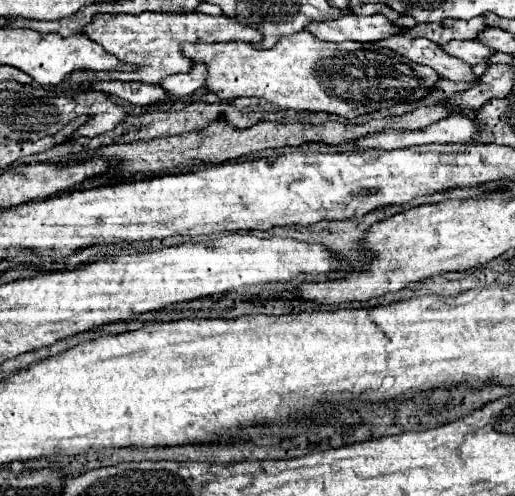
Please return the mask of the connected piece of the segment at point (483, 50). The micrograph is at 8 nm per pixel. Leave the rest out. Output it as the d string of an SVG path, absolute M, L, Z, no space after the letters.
M453 40L449 44L443 46L447 54L461 58L463 62L475 66L475 64L489 64L489 56L495 54L493 48L489 48L487 44L479 44L479 40L467 40L467 42L459 42Z

